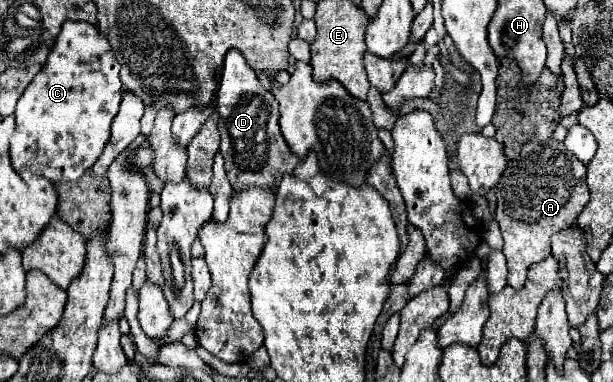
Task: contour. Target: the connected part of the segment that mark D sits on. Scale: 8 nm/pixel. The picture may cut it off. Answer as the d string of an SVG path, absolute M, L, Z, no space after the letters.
M228 50L222 64L220 88L216 92L216 108L220 112L220 154L226 162L226 174L234 192L244 188L278 188L284 174L294 172L300 158L294 156L282 138L278 126L278 102L262 88L256 72L248 68L238 50Z

